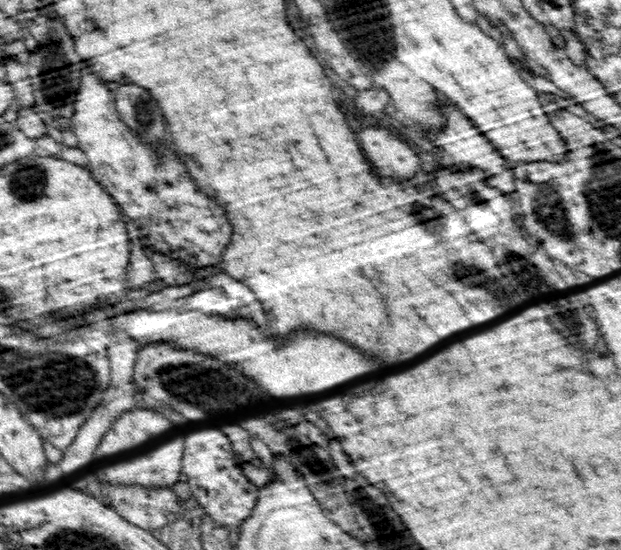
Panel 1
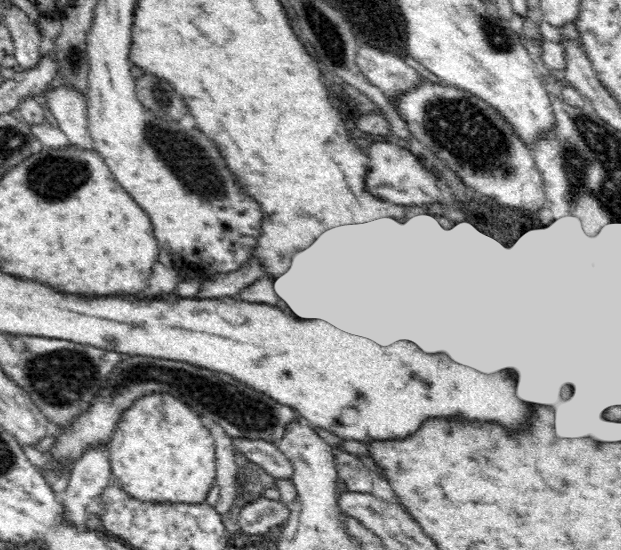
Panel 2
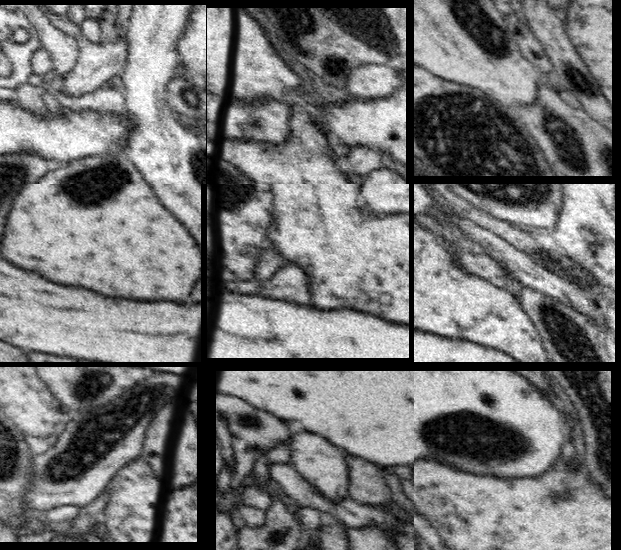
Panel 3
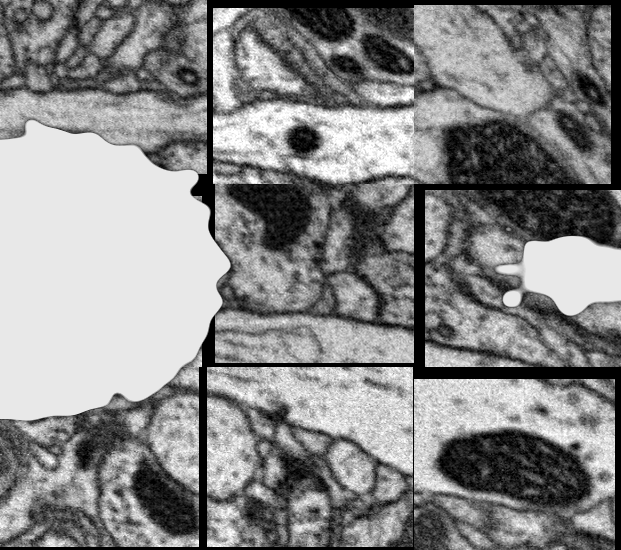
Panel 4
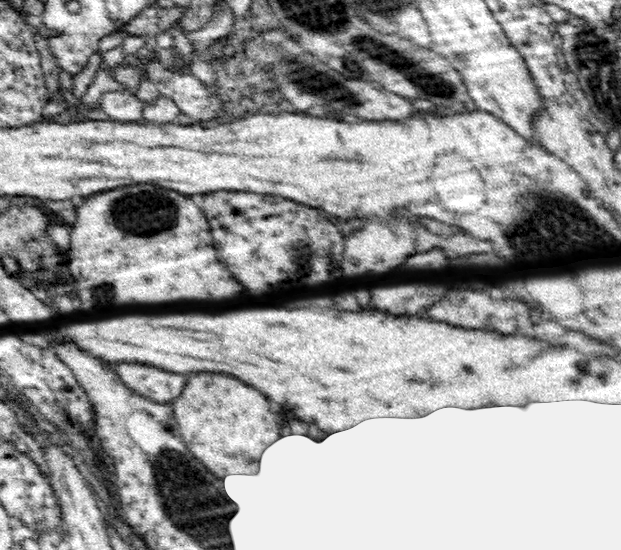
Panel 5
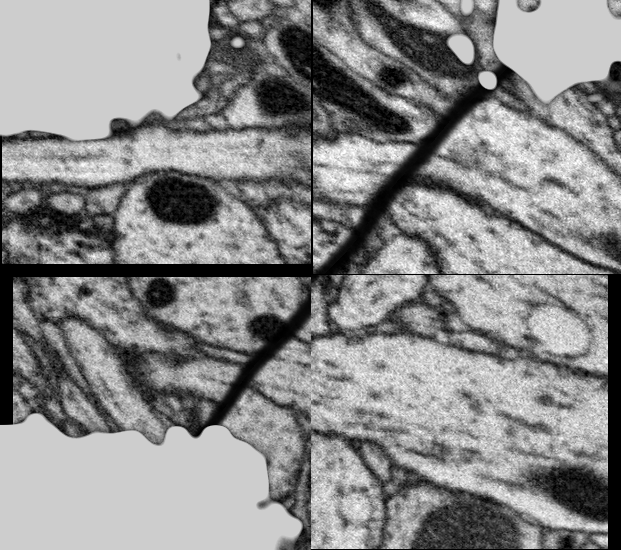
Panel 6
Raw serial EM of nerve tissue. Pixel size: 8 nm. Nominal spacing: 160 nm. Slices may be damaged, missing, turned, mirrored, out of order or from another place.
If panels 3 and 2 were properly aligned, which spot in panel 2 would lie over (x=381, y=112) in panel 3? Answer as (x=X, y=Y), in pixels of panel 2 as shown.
(x=401, y=107)

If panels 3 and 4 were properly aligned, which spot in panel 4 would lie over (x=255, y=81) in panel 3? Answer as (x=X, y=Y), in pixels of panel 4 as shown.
(x=284, y=85)

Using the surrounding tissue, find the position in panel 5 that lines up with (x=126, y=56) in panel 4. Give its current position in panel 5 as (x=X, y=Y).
(x=128, y=76)

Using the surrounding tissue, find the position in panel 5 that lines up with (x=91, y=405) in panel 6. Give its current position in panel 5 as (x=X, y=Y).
(x=65, y=373)

